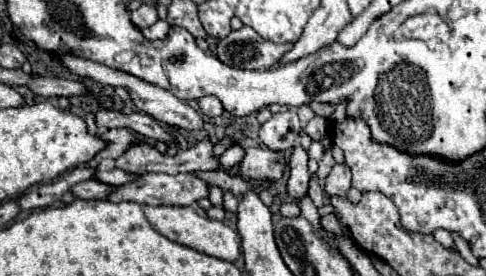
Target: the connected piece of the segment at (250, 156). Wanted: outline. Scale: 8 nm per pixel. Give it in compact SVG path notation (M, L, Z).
M248 148L242 160L242 174L254 180L280 180L286 168L286 160L280 152L270 148Z

